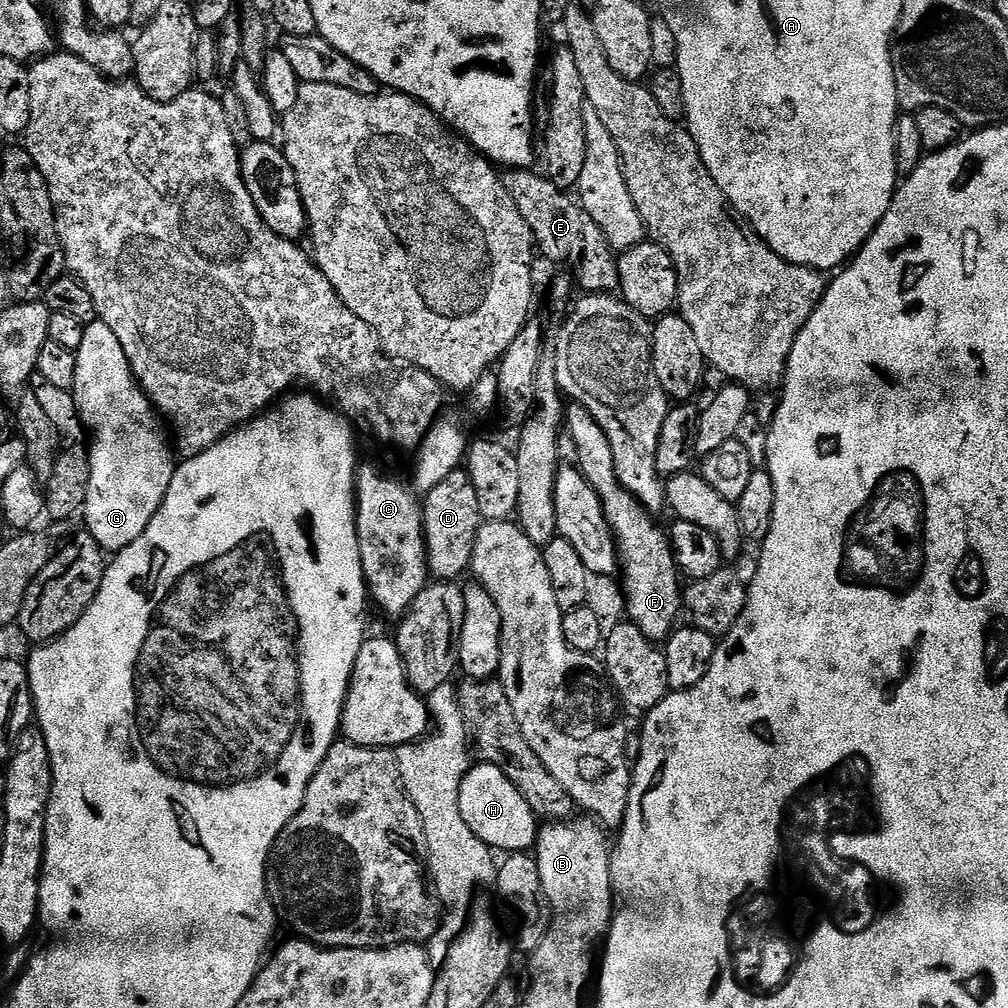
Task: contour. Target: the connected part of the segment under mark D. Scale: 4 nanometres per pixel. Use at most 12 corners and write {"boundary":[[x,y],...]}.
{"boundary":[[461,470],[422,500],[428,571],[472,566],[478,494]]}

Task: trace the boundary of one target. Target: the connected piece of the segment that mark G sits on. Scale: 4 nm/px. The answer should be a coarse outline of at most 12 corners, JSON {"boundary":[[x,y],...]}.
{"boundary":[[84,327],[71,394],[92,431],[83,527],[137,540],[178,460],[117,335]]}

